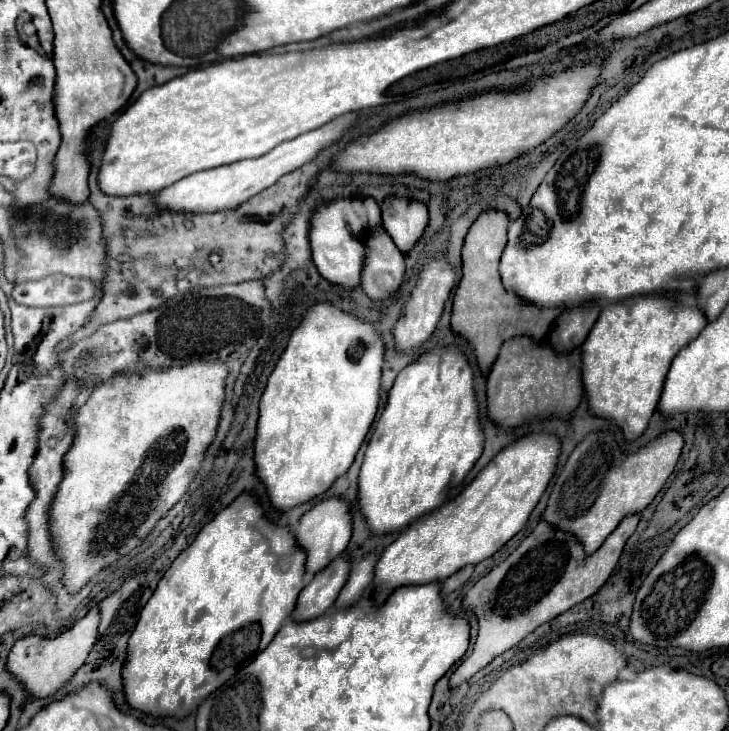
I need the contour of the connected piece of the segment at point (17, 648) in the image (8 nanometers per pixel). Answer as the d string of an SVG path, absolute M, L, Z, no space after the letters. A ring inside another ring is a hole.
M91 606L85 618L75 622L69 630L61 632L59 636L41 638L37 634L29 634L13 644L13 650L7 660L7 670L23 682L23 686L29 690L33 698L45 698L57 692L71 676L73 672L85 662L89 650L97 642L97 626L101 622L99 606Z

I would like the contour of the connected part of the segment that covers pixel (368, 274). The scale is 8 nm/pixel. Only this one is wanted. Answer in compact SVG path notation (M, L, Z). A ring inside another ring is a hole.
M383 226L369 232L365 238L365 264L361 274L361 288L373 300L389 298L401 284L405 274L403 252L391 242Z

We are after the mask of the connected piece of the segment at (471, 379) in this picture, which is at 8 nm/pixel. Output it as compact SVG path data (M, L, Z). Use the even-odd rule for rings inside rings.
M435 346L405 366L389 390L385 412L379 416L359 474L359 502L375 534L395 532L435 510L449 498L449 490L463 482L483 452L485 432L475 396L475 372L457 346Z

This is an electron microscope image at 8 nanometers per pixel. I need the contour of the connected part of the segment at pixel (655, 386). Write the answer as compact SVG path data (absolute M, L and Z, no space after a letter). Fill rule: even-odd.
M693 290L689 298L681 298L681 302L673 302L671 298L657 298L657 294L645 294L645 298L625 298L625 302L605 304L595 326L591 328L587 340L581 346L583 386L589 396L589 408L595 416L613 418L627 440L635 440L643 434L653 410L657 408L671 360L681 350L681 346L691 342L707 324L705 314L701 314L701 308L689 306L695 304L695 292L697 290Z

